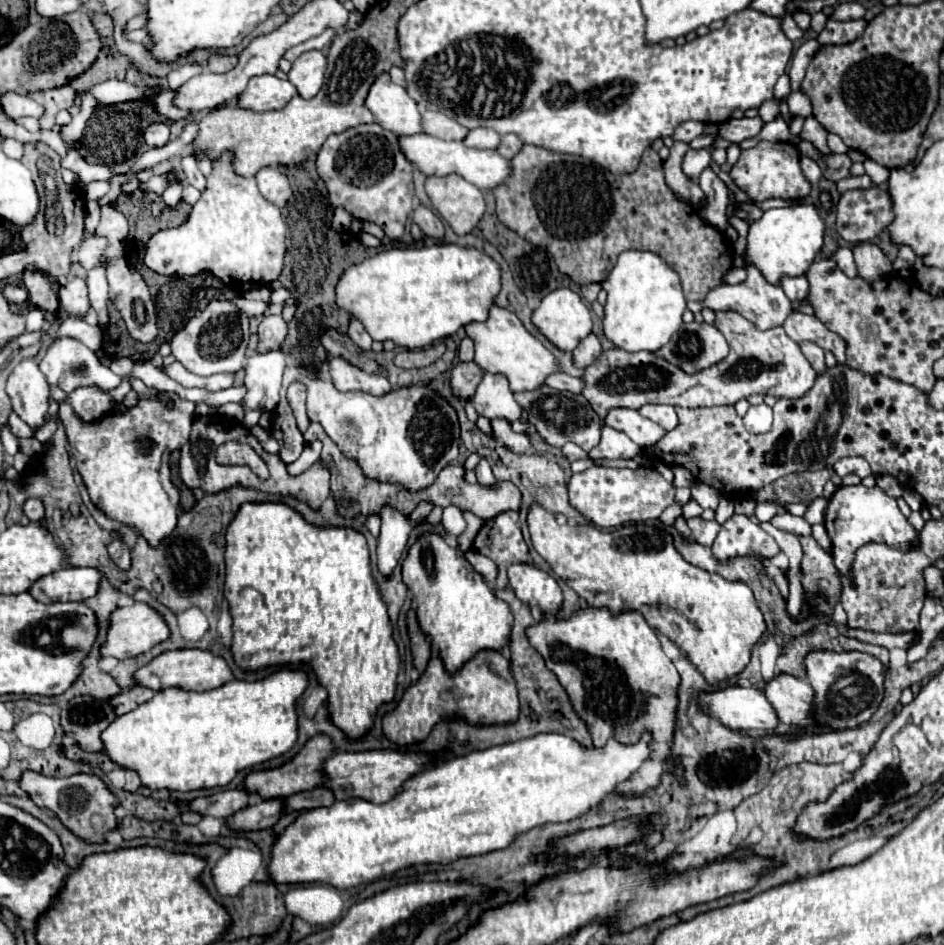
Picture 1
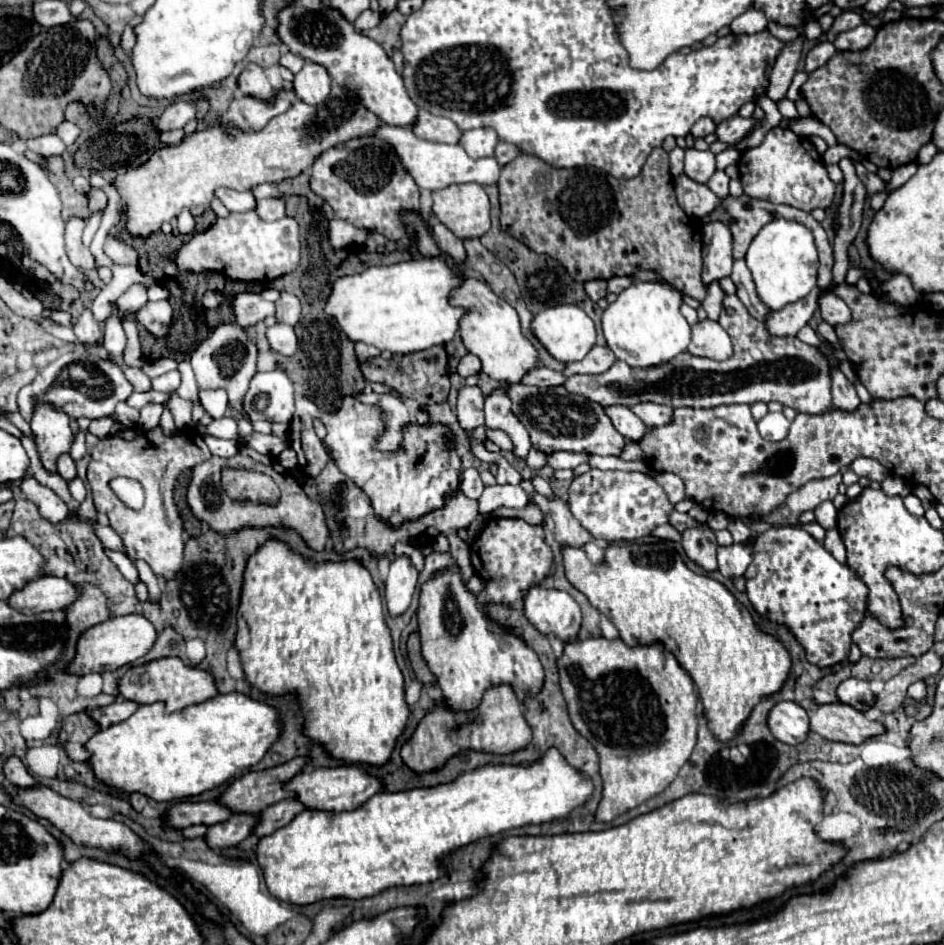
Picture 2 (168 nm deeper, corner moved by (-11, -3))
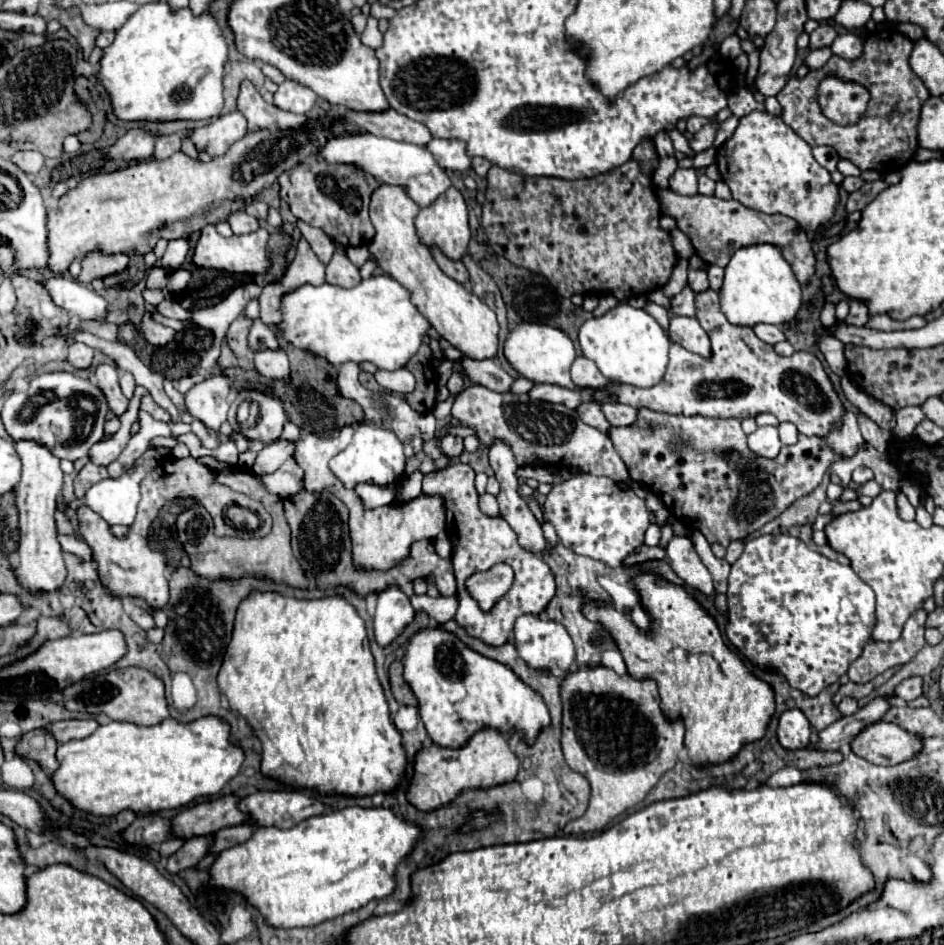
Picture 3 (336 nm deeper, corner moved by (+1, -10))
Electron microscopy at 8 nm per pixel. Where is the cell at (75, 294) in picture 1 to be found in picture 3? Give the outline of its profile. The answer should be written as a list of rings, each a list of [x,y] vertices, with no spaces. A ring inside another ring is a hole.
[[[73,341],[69,345],[69,357],[67,357],[67,361],[73,367],[77,367],[77,369],[89,369],[91,363],[93,363],[93,355],[95,355],[95,351],[91,347]]]

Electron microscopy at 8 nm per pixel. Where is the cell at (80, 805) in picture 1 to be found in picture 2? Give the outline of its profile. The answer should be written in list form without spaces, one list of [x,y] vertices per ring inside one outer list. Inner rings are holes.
[[[11,756],[11,758],[5,762],[3,770],[5,770],[7,780],[13,782],[13,784],[17,784],[19,788],[35,788],[35,786],[39,784],[39,782],[29,774],[29,770],[25,768],[25,764],[23,764],[17,756]]]

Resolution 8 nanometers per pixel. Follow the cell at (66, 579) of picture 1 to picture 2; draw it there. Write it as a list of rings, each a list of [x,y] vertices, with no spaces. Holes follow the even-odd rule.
[[[41,576],[9,598],[9,604],[23,614],[61,610],[79,598],[79,588],[71,580]]]

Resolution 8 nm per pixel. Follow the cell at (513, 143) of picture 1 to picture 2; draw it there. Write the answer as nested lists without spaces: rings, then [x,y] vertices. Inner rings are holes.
[[[499,142],[497,148],[495,148],[495,158],[499,160],[499,164],[509,164],[511,160],[515,160],[517,156],[521,154],[521,150],[515,146],[515,144],[509,144],[509,142]]]

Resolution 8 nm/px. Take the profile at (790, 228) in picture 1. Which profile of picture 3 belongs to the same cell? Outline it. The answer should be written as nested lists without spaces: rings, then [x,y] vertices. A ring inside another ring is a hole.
[[[751,245],[739,249],[725,267],[723,285],[719,289],[719,305],[731,325],[755,327],[759,323],[783,325],[795,319],[801,307],[801,287],[783,259],[781,251],[773,245]]]

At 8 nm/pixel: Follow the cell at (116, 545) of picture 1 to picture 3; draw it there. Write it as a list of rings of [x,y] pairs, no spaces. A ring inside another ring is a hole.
[[[135,607],[135,609],[133,609],[131,619],[133,619],[141,629],[145,629],[145,631],[149,631],[149,629],[153,629],[153,627],[155,627],[153,617],[151,617],[147,611],[143,611],[141,607]]]

